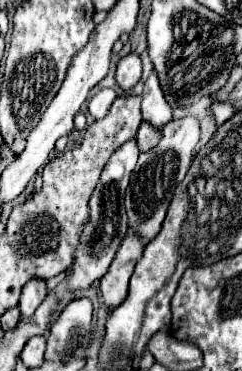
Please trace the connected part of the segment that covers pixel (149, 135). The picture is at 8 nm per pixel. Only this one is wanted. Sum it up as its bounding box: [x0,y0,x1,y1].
[135,121,161,151]

